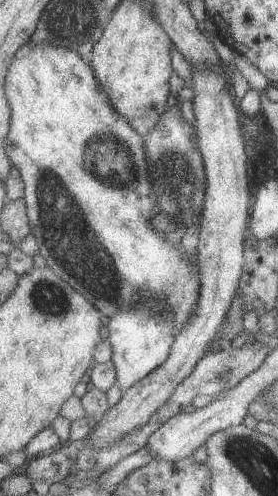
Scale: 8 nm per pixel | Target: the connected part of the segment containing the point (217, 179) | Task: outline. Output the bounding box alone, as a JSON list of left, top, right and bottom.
[84,66,251,450]

